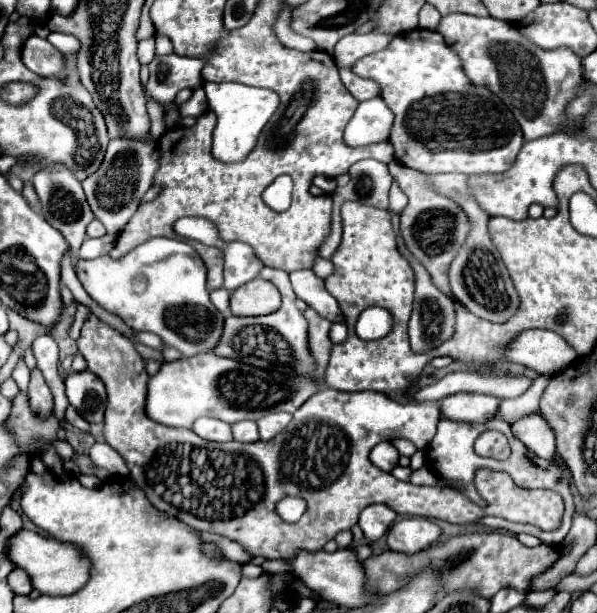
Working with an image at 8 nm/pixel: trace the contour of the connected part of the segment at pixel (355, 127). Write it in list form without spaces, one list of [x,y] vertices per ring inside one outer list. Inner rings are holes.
[[[381,97],[361,101],[355,115],[345,129],[345,143],[349,147],[361,147],[389,139],[393,125],[393,113]]]

